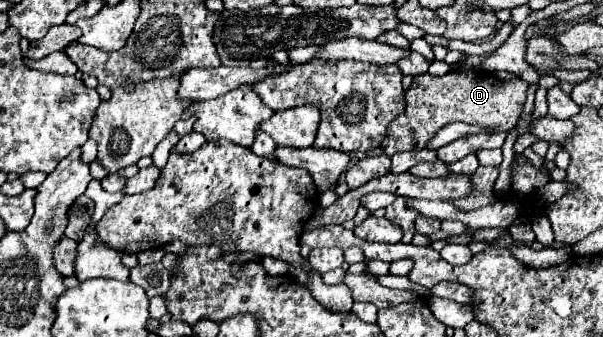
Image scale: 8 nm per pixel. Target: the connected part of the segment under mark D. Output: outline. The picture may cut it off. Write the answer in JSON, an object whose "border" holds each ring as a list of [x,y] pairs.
{"border":[[[453,68],[445,76],[415,76],[411,88],[405,90],[405,112],[387,128],[387,138],[383,138],[381,150],[387,156],[407,150],[423,150],[427,142],[441,130],[441,126],[447,126],[451,122],[481,124],[509,132],[523,112],[527,88],[529,84],[521,78],[503,82],[483,68]]]}

